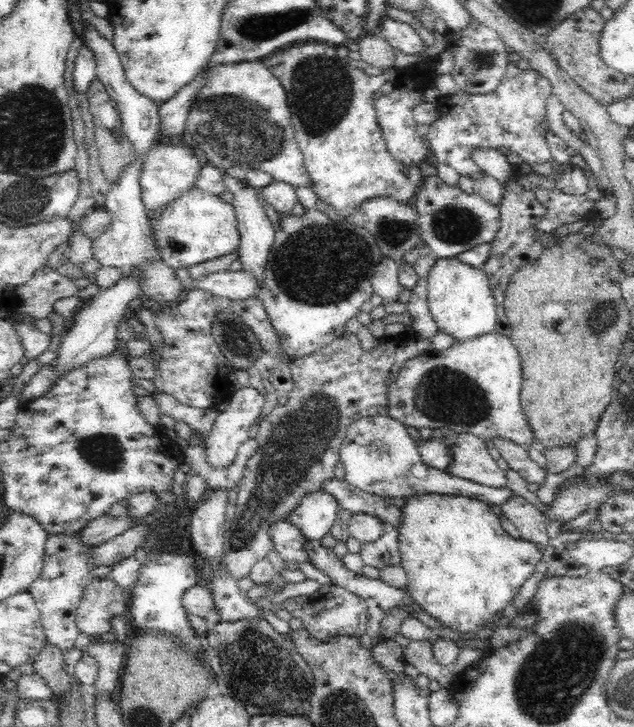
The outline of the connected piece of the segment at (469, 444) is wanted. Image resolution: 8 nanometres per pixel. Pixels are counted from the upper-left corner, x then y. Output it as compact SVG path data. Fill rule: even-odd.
M461 433L457 442L450 447L452 464L446 468L448 475L484 486L506 486L506 472L498 468L497 461L489 454L482 439L470 433Z

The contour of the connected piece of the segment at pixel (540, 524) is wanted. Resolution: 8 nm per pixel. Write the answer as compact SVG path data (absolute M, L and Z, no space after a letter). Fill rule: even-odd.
M512 495L511 499L495 508L514 524L520 532L521 540L536 545L544 552L550 540L546 530L548 522L536 506L528 503L522 496Z

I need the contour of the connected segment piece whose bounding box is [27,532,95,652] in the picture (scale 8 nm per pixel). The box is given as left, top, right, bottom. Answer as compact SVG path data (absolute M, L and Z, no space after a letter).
M80 532L48 537L42 572L27 588L41 612L41 623L44 625L46 642L52 643L54 646L58 645L62 652L74 647L74 640L80 634L76 608L80 604L84 587L93 579L91 570L95 567L91 564L91 554L89 554L93 548L84 545L78 534Z

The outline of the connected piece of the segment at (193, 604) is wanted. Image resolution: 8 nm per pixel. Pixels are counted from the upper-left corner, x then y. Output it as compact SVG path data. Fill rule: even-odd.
M196 584L182 594L182 606L188 614L204 618L211 625L220 621L220 611L214 602L211 588L206 584Z

